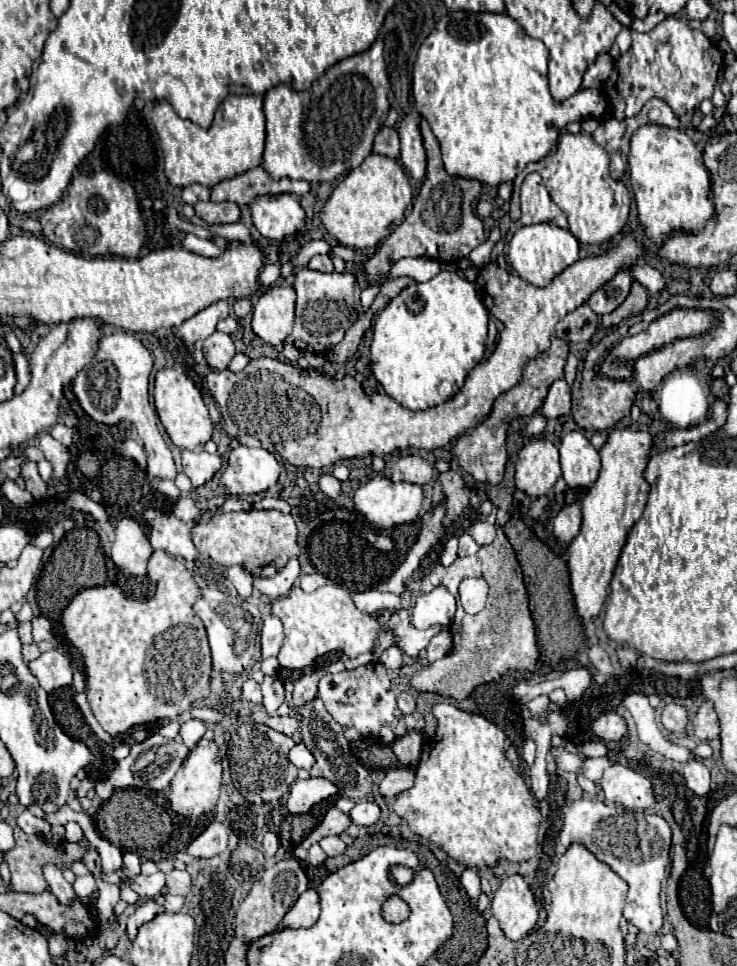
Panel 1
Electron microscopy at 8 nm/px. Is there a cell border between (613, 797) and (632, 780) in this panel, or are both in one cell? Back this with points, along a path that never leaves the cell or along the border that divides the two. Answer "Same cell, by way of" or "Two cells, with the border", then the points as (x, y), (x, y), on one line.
Same cell, by way of (620, 787)

